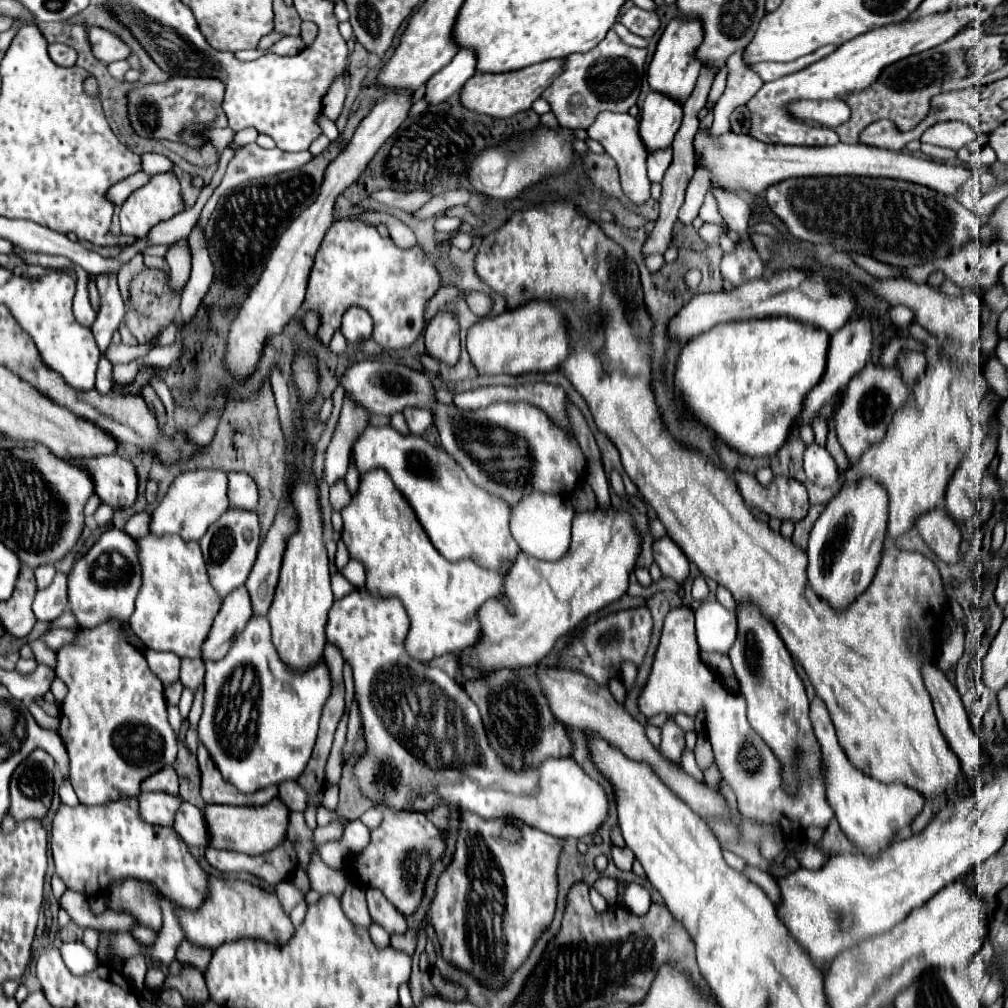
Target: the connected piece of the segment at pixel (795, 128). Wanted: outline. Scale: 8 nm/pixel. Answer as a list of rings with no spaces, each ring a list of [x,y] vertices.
[[[968,7],[956,11],[952,9],[952,11],[928,15],[920,21],[902,21],[898,25],[886,25],[886,27],[872,29],[864,35],[858,35],[846,41],[844,45],[840,45],[836,53],[820,59],[818,63],[812,63],[810,67],[796,71],[792,75],[784,75],[772,83],[764,83],[764,87],[746,103],[746,107],[752,113],[750,135],[760,141],[778,143],[778,145],[834,145],[838,143],[838,135],[834,129],[800,123],[786,109],[788,103],[796,99],[824,99],[824,101],[844,99],[852,93],[864,91],[866,87],[876,83],[882,69],[886,69],[888,65],[894,65],[900,59],[906,59],[910,55],[918,55],[926,49],[938,47],[948,39],[952,39],[970,21],[986,21],[988,17],[990,13],[980,7]]]

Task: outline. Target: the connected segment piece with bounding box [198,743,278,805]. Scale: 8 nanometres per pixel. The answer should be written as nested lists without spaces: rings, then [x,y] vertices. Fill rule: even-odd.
[[[200,743],[198,745],[198,763],[202,773],[202,797],[206,803],[222,803],[222,805],[248,805],[256,803],[262,805],[272,797],[278,797],[278,787],[269,786],[261,789],[261,797],[250,797],[240,793],[232,783],[228,783],[222,773],[216,769],[208,749]]]

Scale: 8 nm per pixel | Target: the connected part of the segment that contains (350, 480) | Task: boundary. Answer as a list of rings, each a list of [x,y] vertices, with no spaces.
[[[352,453],[350,467],[348,467],[348,473],[346,473],[346,483],[348,483],[348,489],[352,493],[356,493],[356,489],[358,489],[358,479],[360,479],[360,473],[356,469],[356,459],[354,459],[354,453]]]

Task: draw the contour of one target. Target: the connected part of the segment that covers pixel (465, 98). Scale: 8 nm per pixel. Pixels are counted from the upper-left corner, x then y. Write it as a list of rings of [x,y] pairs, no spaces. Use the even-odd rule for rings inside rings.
[[[542,61],[540,65],[530,65],[528,69],[518,69],[512,73],[498,75],[474,75],[466,81],[460,91],[460,103],[474,113],[488,115],[494,119],[514,117],[516,113],[528,111],[540,93],[562,73],[562,61]]]

